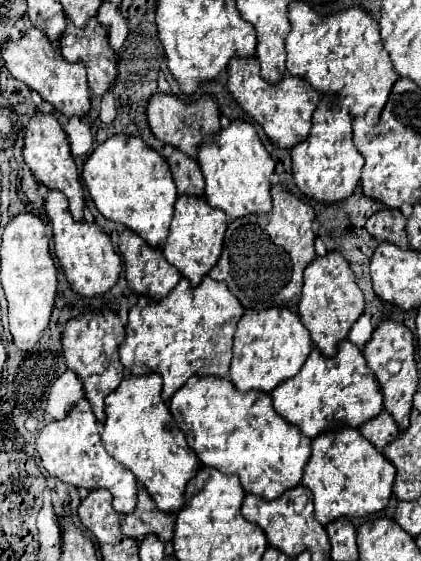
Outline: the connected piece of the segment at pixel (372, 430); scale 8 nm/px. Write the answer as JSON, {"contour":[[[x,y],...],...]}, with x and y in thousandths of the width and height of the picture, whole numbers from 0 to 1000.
{"contour":[[[907,729],[893,743],[884,743],[884,750],[869,750],[860,761],[855,761],[855,772],[884,786],[898,800],[907,800],[917,790],[926,790],[941,772],[945,772],[945,758],[936,750],[936,743]]]}

